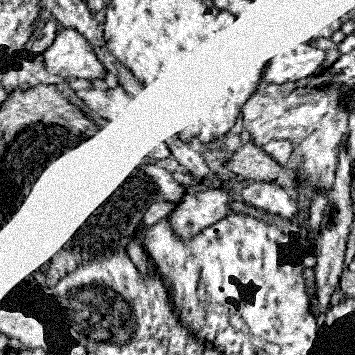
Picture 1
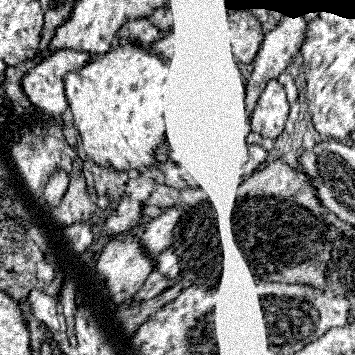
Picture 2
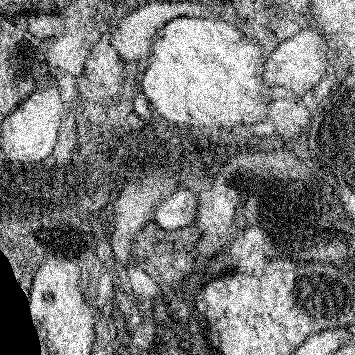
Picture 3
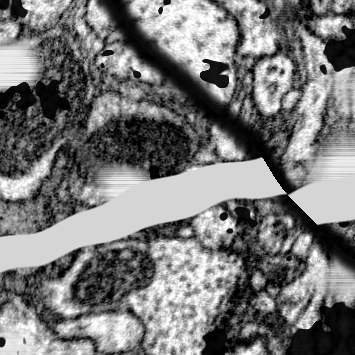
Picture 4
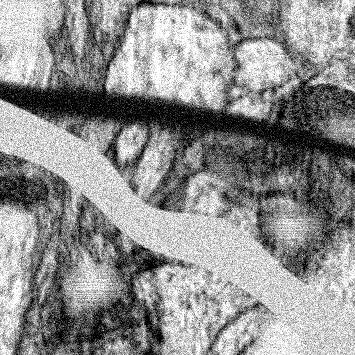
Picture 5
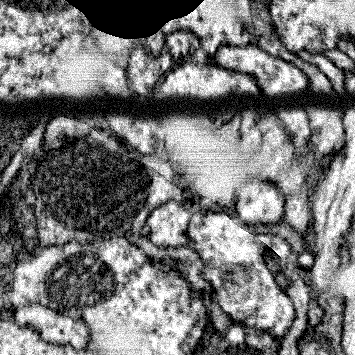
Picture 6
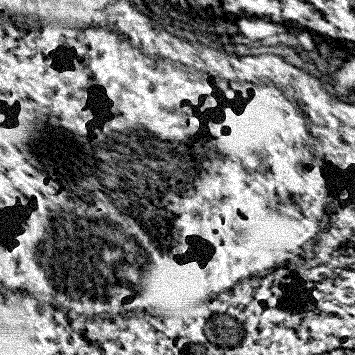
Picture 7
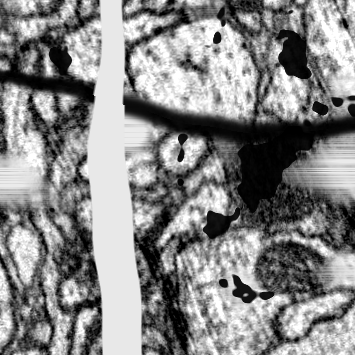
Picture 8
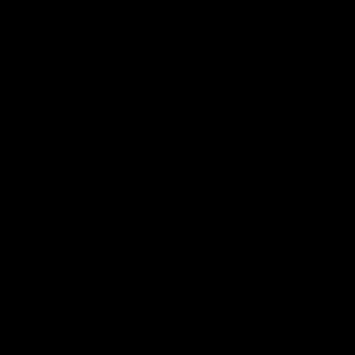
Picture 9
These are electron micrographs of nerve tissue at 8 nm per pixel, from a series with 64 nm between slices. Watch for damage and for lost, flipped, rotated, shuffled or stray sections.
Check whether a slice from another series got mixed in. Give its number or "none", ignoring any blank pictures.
7

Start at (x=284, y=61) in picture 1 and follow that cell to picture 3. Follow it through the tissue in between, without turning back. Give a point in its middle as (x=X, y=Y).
(x=133, y=41)

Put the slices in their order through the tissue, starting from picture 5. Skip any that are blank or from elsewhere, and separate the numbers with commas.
5, 3, 4, 8, 6, 2, 1

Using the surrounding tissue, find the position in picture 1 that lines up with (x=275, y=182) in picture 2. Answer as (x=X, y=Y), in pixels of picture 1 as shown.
(x=50, y=113)

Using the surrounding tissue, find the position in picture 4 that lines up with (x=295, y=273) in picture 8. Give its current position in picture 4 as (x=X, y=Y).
(x=112, y=284)

